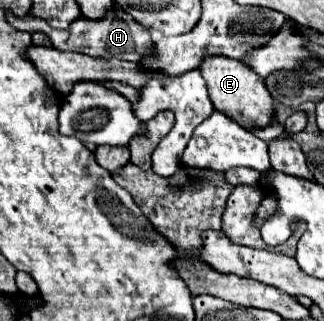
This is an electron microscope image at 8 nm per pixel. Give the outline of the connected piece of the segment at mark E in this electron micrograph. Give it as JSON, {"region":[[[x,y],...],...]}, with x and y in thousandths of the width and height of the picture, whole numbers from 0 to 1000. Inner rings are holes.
{"region":[[[633,181],[633,193],[614,212],[639,249],[645,299],[670,349],[688,349],[701,368],[725,374],[756,405],[781,399],[818,399],[836,386],[836,368],[849,355],[849,318],[830,299],[812,243],[787,237],[775,212],[756,212],[738,187],[719,181]]]}

